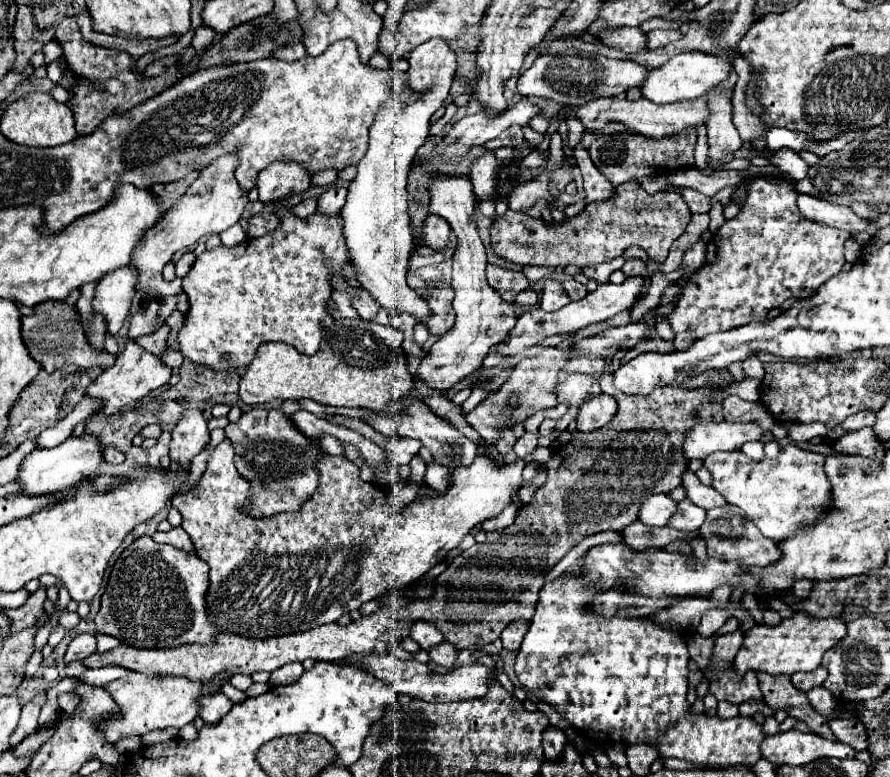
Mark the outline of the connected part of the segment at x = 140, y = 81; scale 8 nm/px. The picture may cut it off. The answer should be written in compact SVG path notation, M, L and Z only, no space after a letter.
M67 18L57 26L55 38L63 50L63 58L67 60L69 70L75 76L75 86L69 88L67 94L69 94L69 104L71 104L71 110L73 110L75 122L77 122L77 126L75 126L77 136L91 134L109 116L125 114L133 106L161 94L165 88L177 84L185 76L183 66L187 66L197 56L197 50L193 46L187 46L181 50L177 60L165 70L165 74L155 76L155 78L145 78L141 72L135 70L135 60L127 52L101 48L101 46L95 46L95 44L83 40L73 18Z

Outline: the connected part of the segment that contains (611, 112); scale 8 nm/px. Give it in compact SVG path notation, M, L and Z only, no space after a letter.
M695 98L695 100L683 100L683 102L673 102L673 104L655 104L651 100L593 100L587 102L585 106L575 106L573 114L577 114L583 120L583 126L587 130L597 130L603 128L609 120L619 120L623 122L629 130L639 132L643 136L651 136L651 138L661 138L661 136L669 136L669 134L679 134L681 130L687 128L699 128L705 126L707 116L709 116L709 108L707 108L707 100L703 98Z

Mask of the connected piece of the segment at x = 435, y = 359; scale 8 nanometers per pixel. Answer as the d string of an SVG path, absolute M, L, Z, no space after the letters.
M433 176L429 182L429 212L445 218L455 236L457 236L457 248L453 254L453 310L457 314L455 326L445 332L429 350L429 354L421 360L419 370L415 372L419 378L423 378L433 388L451 388L471 372L475 372L483 358L487 356L489 348L497 344L499 340L507 338L507 332L515 326L515 306L509 306L497 290L493 290L485 278L485 246L481 244L473 210L475 210L475 192L473 184L467 176Z

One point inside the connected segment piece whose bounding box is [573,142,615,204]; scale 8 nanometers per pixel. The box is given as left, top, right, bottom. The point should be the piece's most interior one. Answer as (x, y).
(596, 186)

